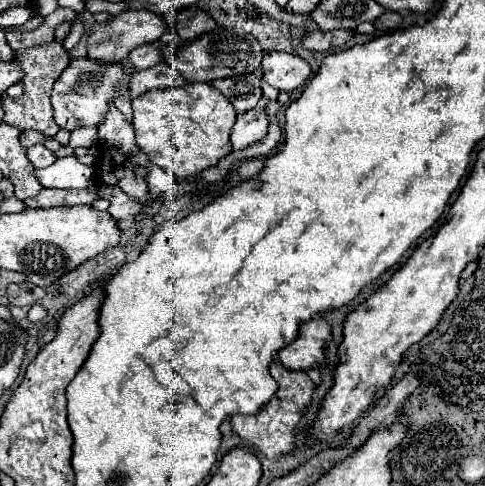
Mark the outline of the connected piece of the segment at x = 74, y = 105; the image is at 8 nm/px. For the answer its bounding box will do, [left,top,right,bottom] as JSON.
[52,58,124,132]

